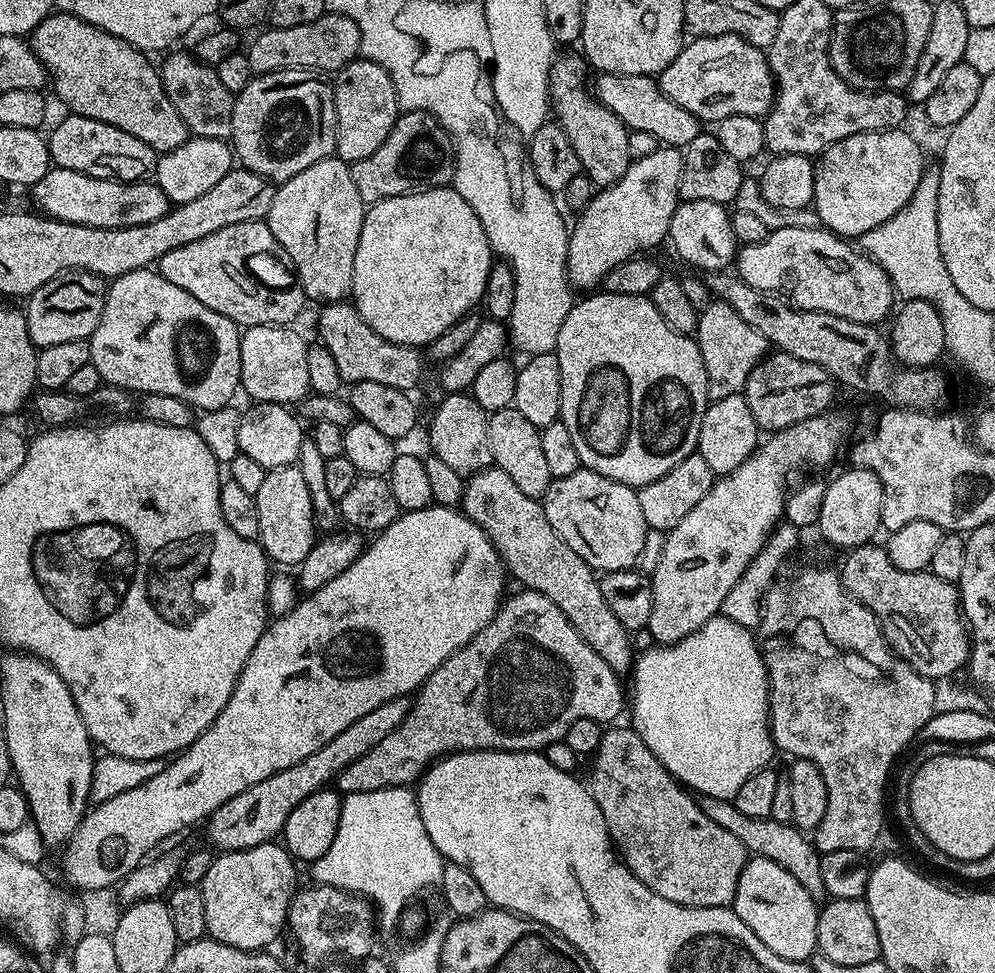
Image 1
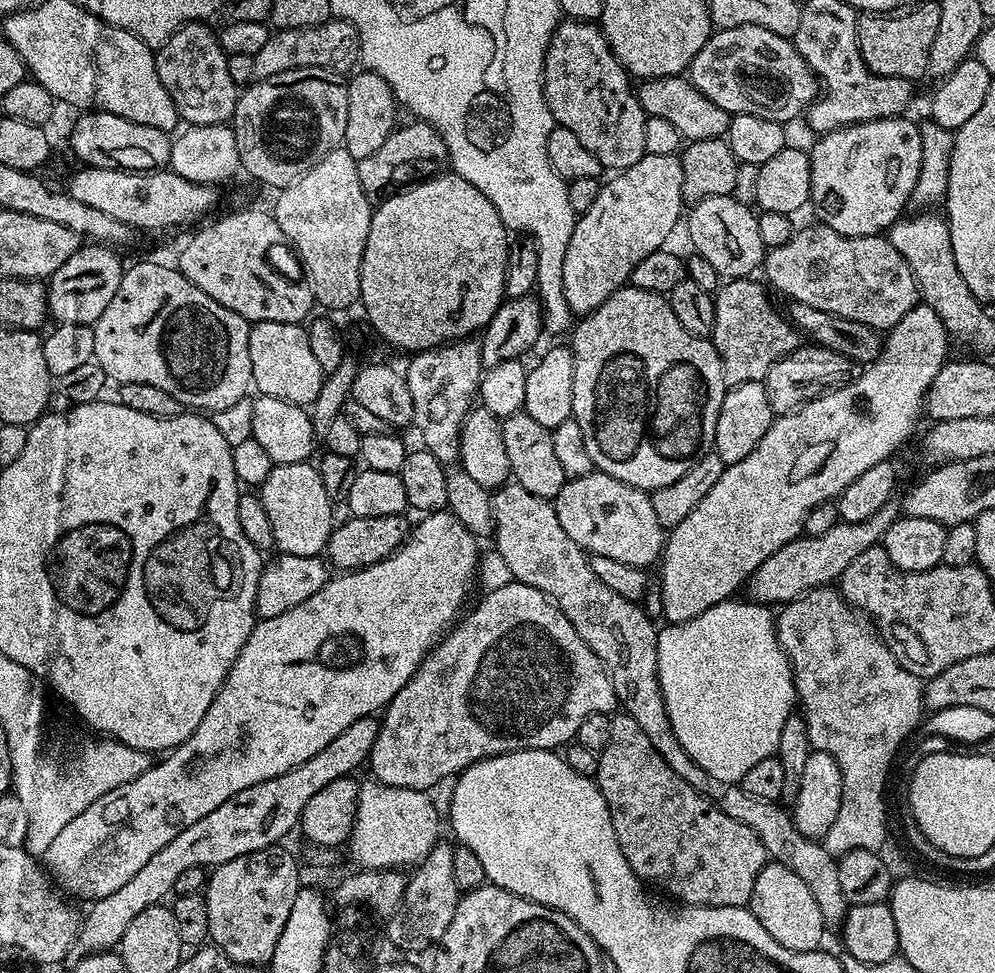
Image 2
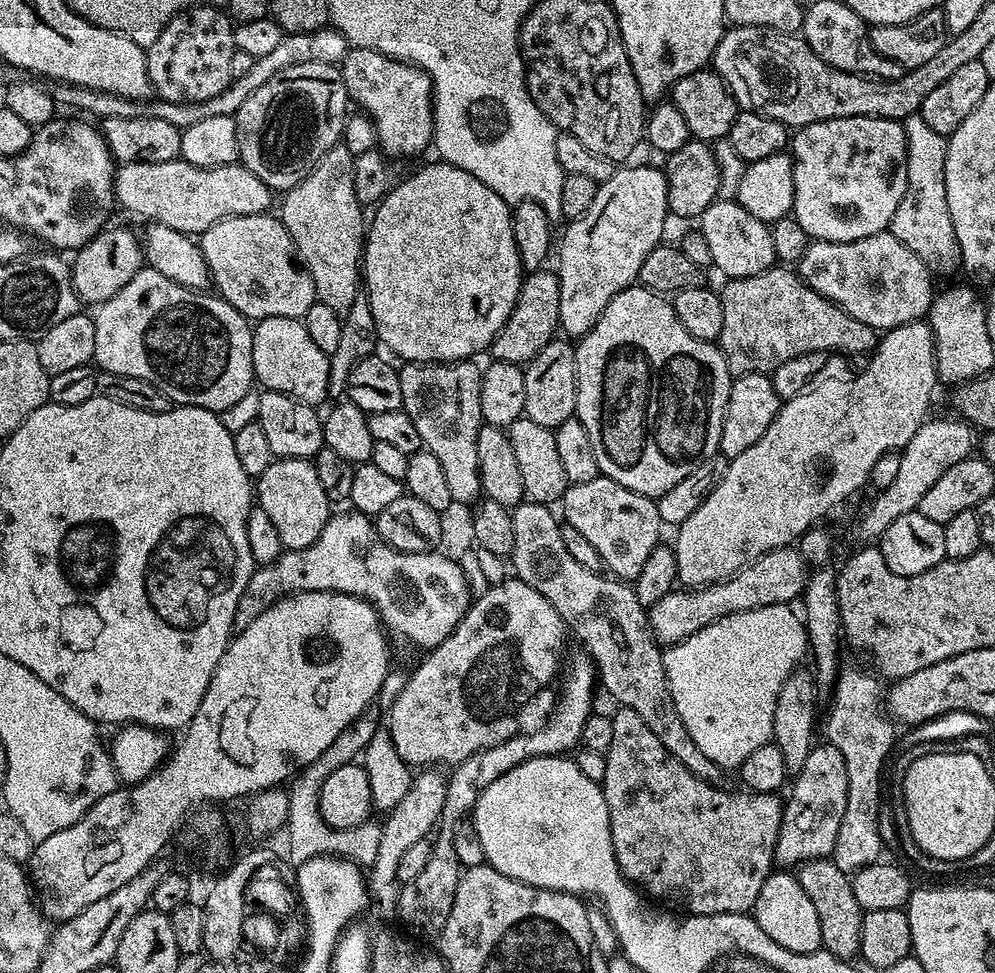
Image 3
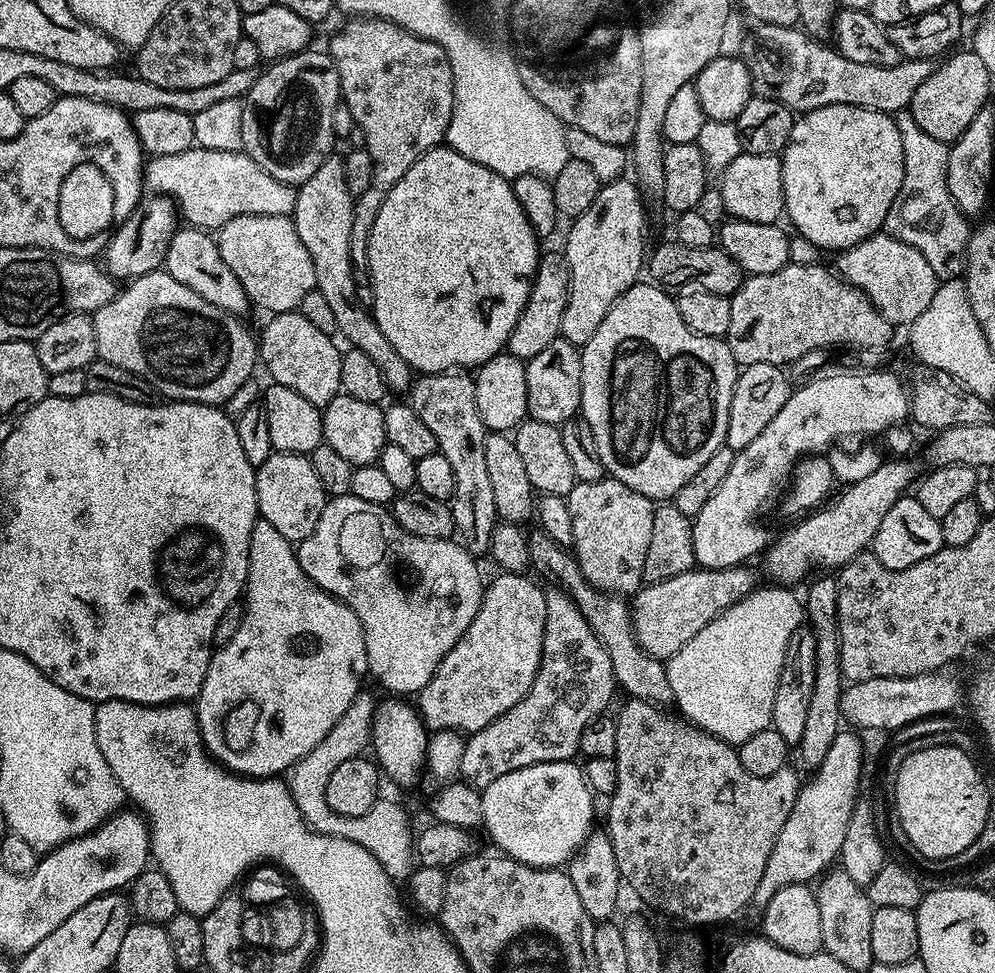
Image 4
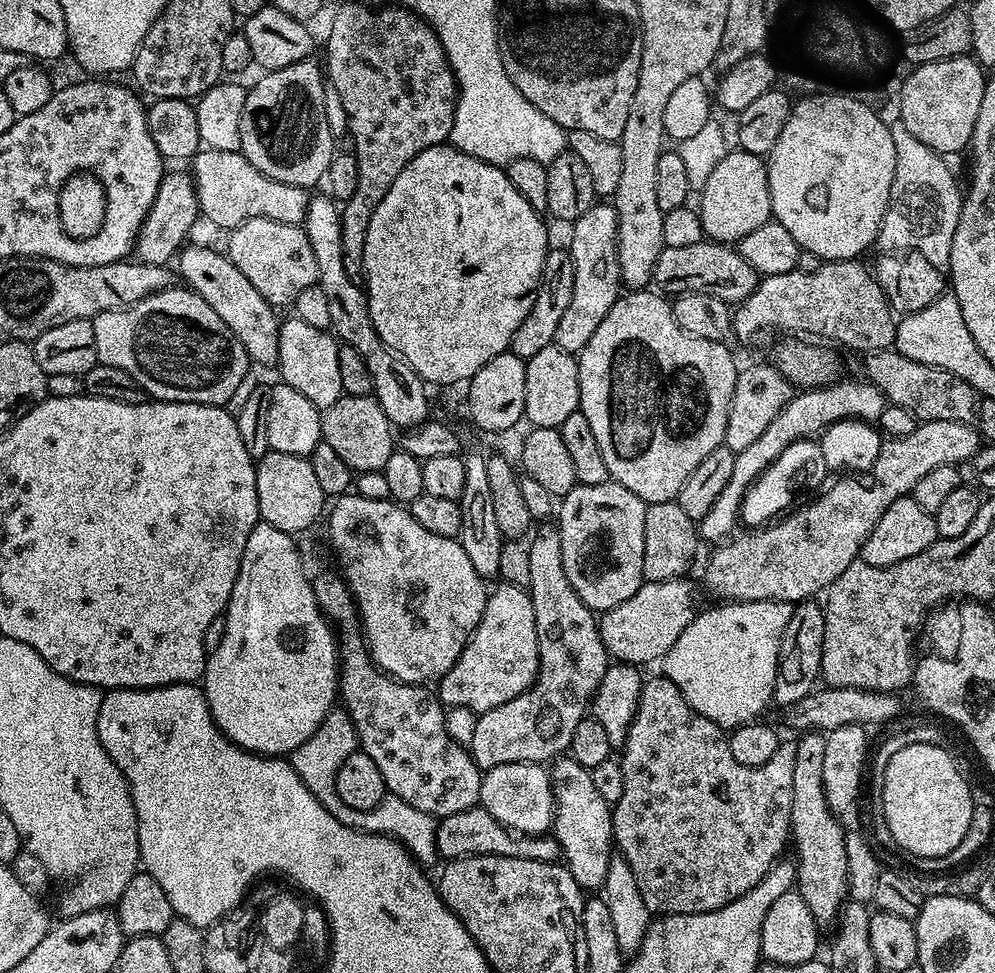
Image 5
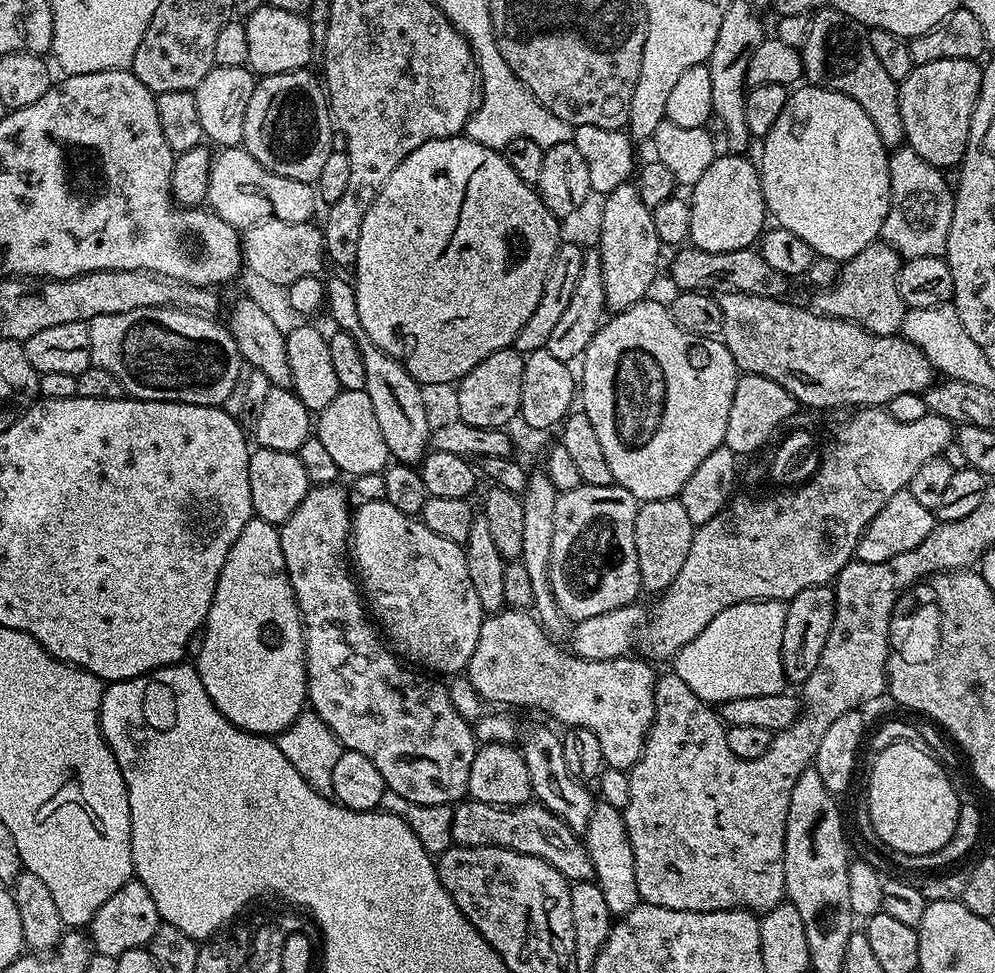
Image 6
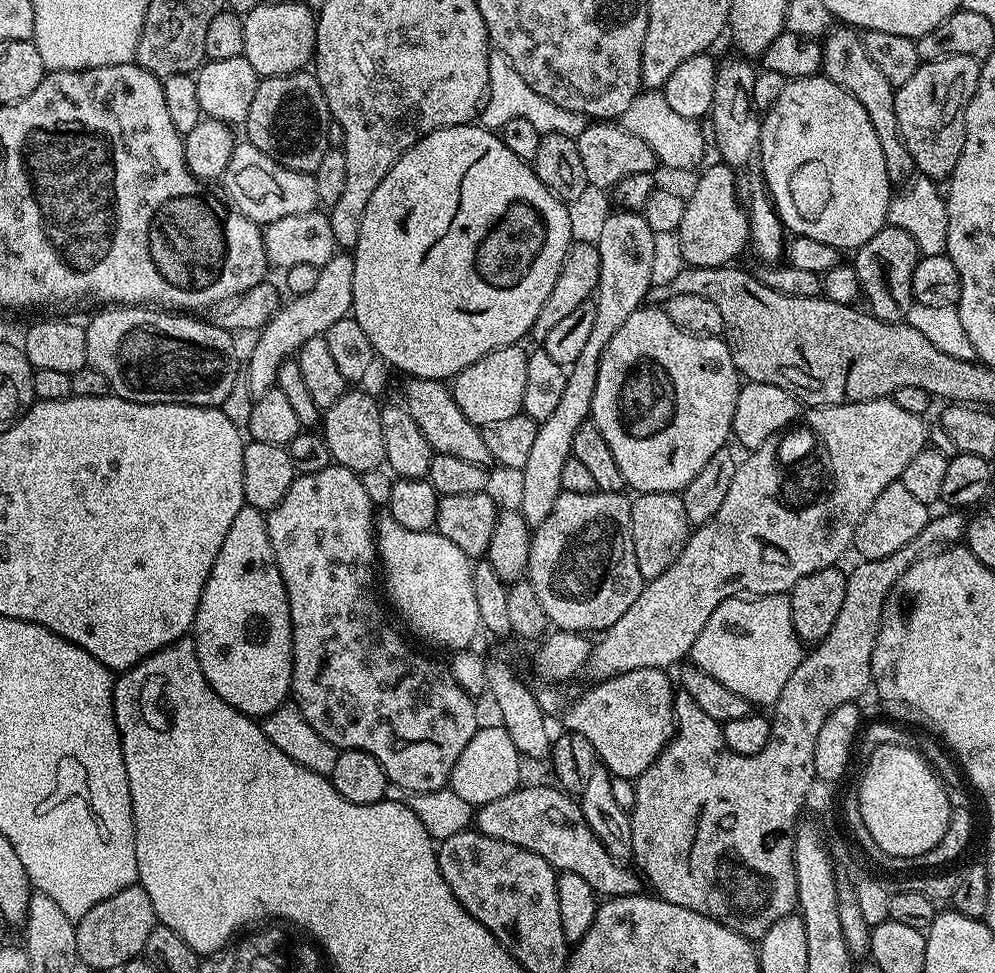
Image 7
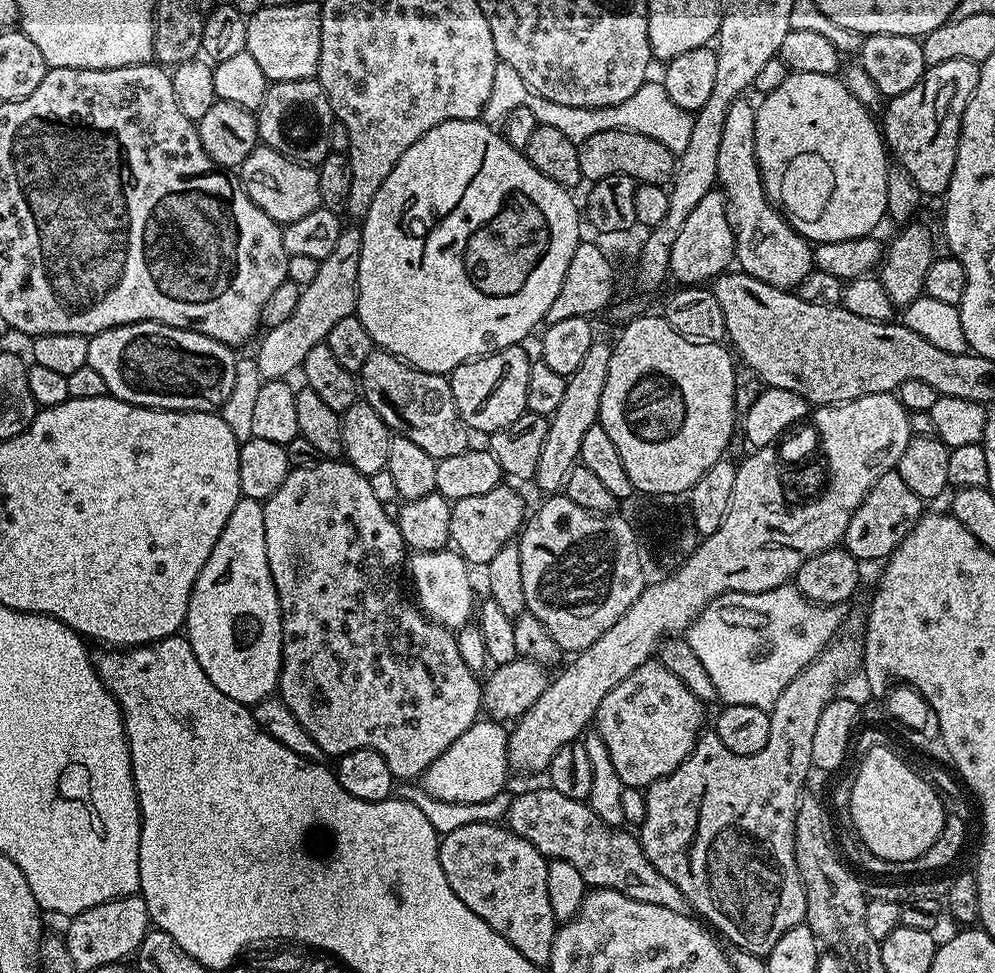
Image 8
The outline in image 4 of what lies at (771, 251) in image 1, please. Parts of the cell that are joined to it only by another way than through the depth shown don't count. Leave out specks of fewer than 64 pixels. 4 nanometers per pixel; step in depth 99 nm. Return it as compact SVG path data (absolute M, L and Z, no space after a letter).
M877 234L847 249L836 260L835 271L848 283L864 292L874 294L877 301L885 300L902 315L913 318L922 314L935 296L938 279L930 264L912 245L887 234Z

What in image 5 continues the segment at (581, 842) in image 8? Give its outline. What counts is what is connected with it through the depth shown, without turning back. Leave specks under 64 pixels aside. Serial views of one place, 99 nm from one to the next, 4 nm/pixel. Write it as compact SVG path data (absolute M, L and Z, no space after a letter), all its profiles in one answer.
M482 806L443 817L436 826L436 850L445 861L457 860L463 856L509 856L551 864L559 861L562 856L555 835L515 831L507 824L500 824L498 818L494 818L494 814Z

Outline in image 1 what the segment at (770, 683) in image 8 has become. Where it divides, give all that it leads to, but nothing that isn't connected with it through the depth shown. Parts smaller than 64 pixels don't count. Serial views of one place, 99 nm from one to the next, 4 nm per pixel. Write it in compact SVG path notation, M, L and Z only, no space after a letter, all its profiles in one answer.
M718 614L710 622L706 622L697 632L682 638L676 644L652 646L649 652L639 653L634 664L636 682L630 686L630 712L632 708L631 727L644 739L648 748L668 767L668 771L689 789L695 790L703 797L713 796L716 800L732 800L736 792L742 790L742 784L758 770L769 767L773 763L772 729L770 727L770 675L764 660L764 654L753 629L740 625L728 616Z

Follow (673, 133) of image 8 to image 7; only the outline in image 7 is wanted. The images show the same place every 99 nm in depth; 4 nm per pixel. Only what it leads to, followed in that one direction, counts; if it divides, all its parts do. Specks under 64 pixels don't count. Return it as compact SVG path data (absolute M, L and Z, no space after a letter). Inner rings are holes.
M495 50L489 51L488 61L490 62L488 95L478 116L479 123L483 127L489 130L499 130L504 128L506 122L510 122L511 119L526 118L526 122L530 122L530 126L534 126L534 130L538 130L541 134L553 132L573 138L582 134L582 130L586 126L585 117L566 110L562 106L554 106L554 102L534 94L534 90L530 90L530 86L526 86L526 82L522 82L522 74L518 74L518 70L514 70L514 66L510 66L510 58L506 58L506 54ZM648 90L643 94L636 96L634 102L630 102L630 106L618 118L620 127L625 128L630 134L634 134L634 138L642 138L642 142L646 142L646 146L650 146L650 150L654 150L657 161L661 165L664 164L668 168L673 168L676 172L684 172L687 168L692 168L704 156L704 140L706 144L706 132L702 127L701 121L685 118L683 114L677 114L664 97L663 91Z

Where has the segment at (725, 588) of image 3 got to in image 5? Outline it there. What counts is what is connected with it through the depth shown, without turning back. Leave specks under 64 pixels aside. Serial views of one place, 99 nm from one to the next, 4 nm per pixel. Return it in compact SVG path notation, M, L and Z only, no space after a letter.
M688 578L647 581L626 602L599 617L600 637L613 661L645 666L651 660L663 661L664 655L698 615L696 588Z

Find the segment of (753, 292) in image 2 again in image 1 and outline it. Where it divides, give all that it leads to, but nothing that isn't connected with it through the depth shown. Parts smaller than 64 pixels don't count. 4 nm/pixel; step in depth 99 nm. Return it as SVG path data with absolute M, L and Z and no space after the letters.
M717 302L709 303L702 317L698 329L698 340L704 350L704 355L710 365L711 371L720 379L723 391L736 394L741 391L744 383L753 379L754 373L761 360L765 359L766 339L763 333L732 308L730 304Z

